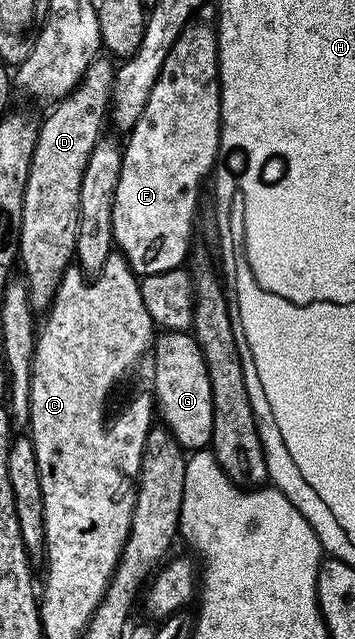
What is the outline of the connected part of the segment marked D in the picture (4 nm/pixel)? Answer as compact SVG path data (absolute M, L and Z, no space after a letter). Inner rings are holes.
M106 56L93 60L75 90L57 101L53 105L54 110L40 124L24 187L17 237L18 260L24 270L22 274L33 311L47 311L65 270L75 257L79 191L90 153L102 135L102 124L104 120L106 122L110 108L116 69L111 62Z

